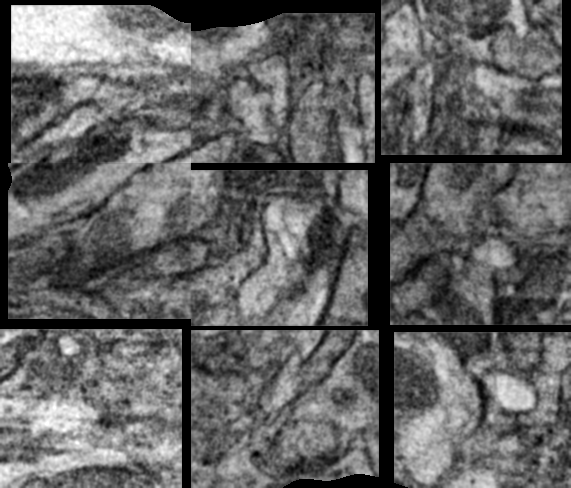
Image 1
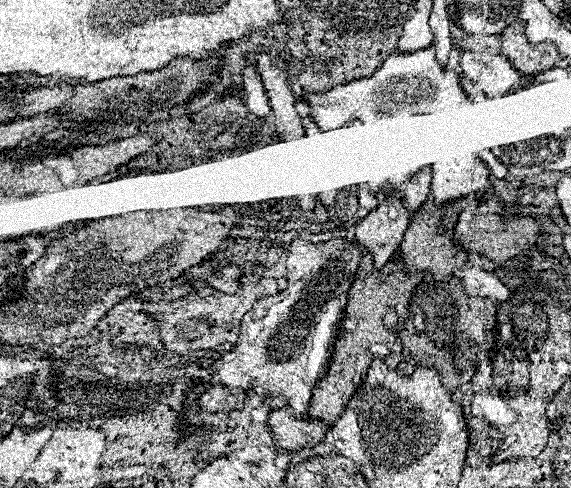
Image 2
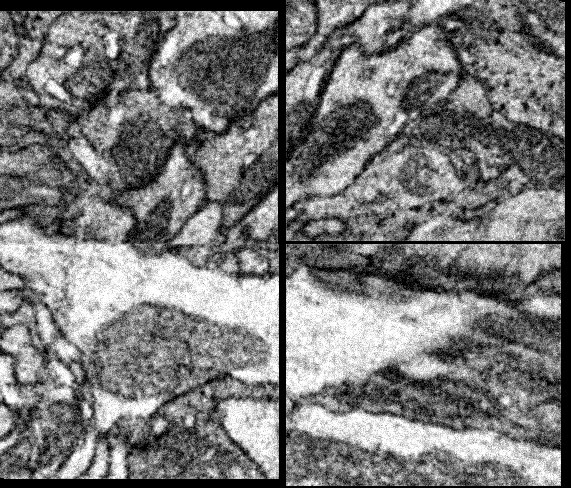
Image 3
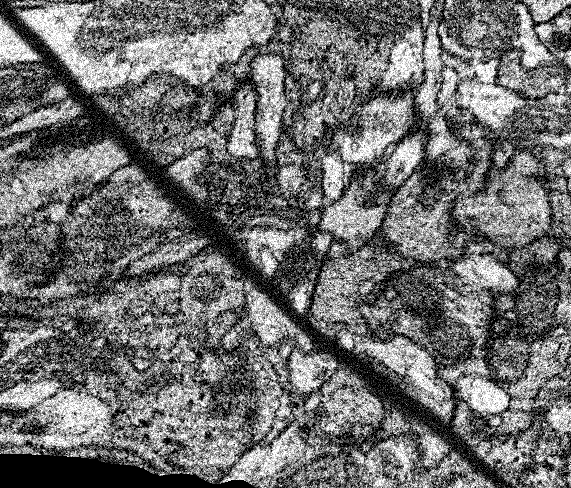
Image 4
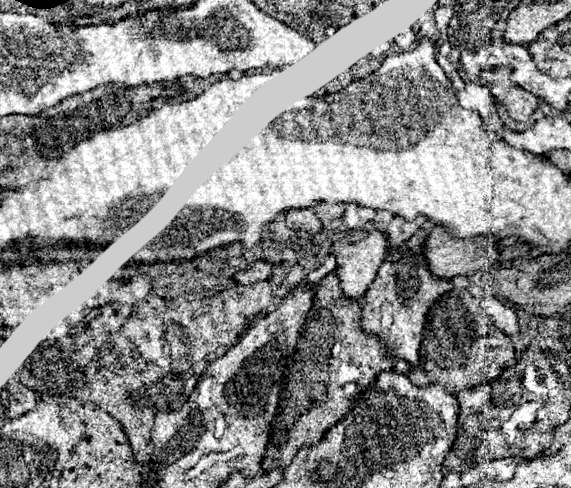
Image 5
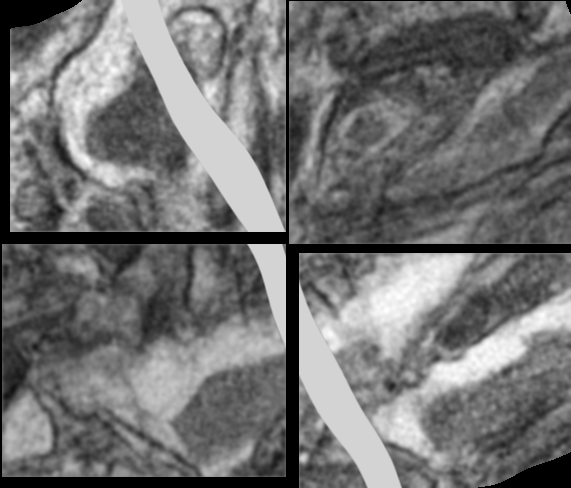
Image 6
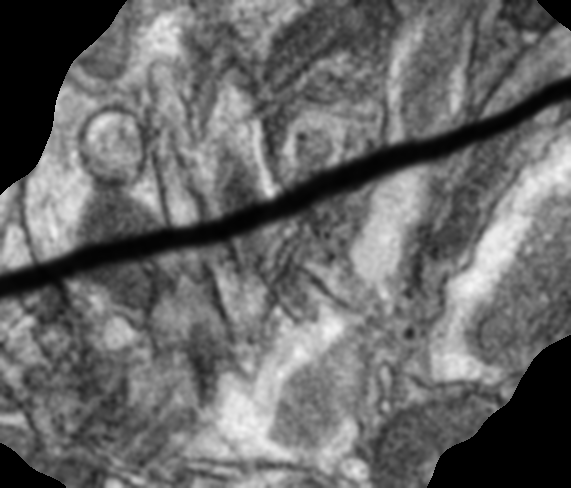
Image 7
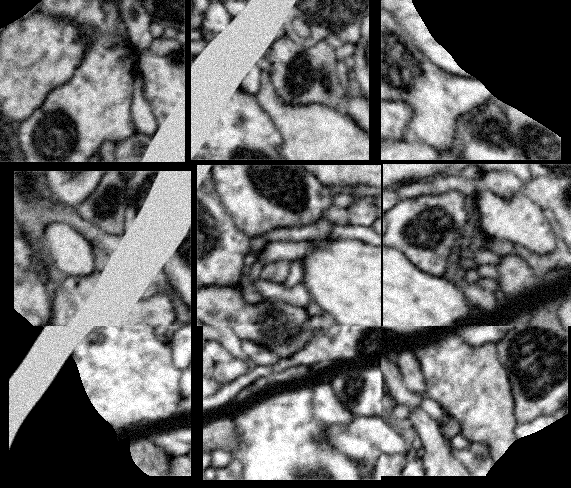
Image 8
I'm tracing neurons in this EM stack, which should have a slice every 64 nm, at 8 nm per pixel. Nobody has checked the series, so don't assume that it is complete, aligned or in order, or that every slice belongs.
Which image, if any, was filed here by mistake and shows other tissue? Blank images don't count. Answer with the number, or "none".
8

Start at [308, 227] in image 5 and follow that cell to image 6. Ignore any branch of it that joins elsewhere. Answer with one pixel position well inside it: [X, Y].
[335, 289]

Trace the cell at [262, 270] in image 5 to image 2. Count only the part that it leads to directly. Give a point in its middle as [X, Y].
[226, 280]

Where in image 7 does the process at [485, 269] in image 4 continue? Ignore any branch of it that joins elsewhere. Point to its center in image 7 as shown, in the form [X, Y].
[119, 335]

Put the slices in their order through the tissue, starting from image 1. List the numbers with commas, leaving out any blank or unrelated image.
1, 4, 2, 7, 6, 3, 5

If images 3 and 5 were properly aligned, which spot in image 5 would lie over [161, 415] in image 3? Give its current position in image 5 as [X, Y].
[379, 60]

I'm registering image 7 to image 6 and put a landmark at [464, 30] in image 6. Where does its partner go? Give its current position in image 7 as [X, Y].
[343, 7]

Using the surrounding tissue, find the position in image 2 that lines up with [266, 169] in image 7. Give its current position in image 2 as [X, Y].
[239, 345]

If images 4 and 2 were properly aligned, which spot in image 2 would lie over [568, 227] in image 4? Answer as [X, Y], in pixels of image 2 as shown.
[562, 240]

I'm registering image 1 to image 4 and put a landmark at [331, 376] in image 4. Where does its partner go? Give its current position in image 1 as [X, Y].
[302, 403]

